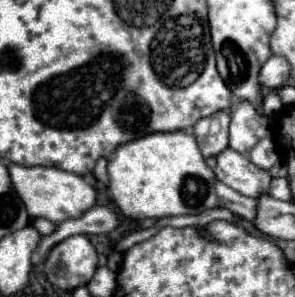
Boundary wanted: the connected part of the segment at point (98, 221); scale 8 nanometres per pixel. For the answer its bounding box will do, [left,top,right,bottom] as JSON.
[31,205,121,265]

